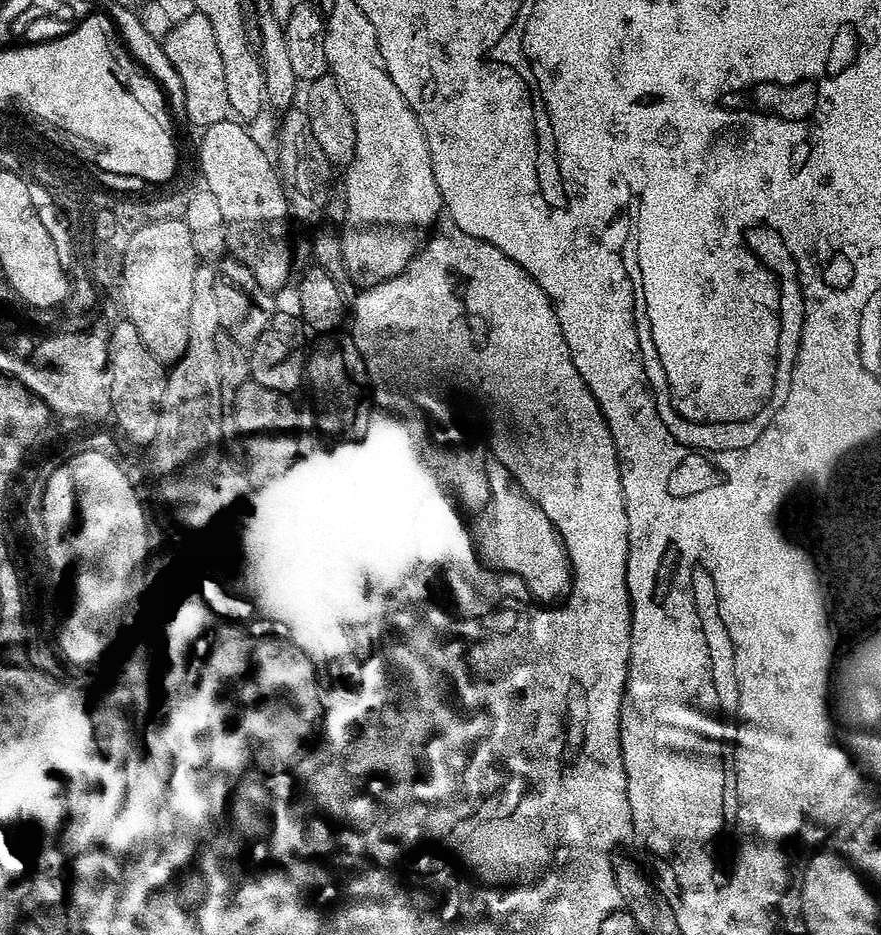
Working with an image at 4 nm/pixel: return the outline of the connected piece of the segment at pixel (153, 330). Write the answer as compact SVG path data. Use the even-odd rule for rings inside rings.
M184 219L150 221L130 238L123 256L123 315L134 322L138 338L142 338L146 350L150 350L150 354L154 354L160 364L171 366L182 358L182 354L186 352L186 338L190 338L190 298L193 296L190 289L198 263L194 242L190 242L190 230L186 230Z

